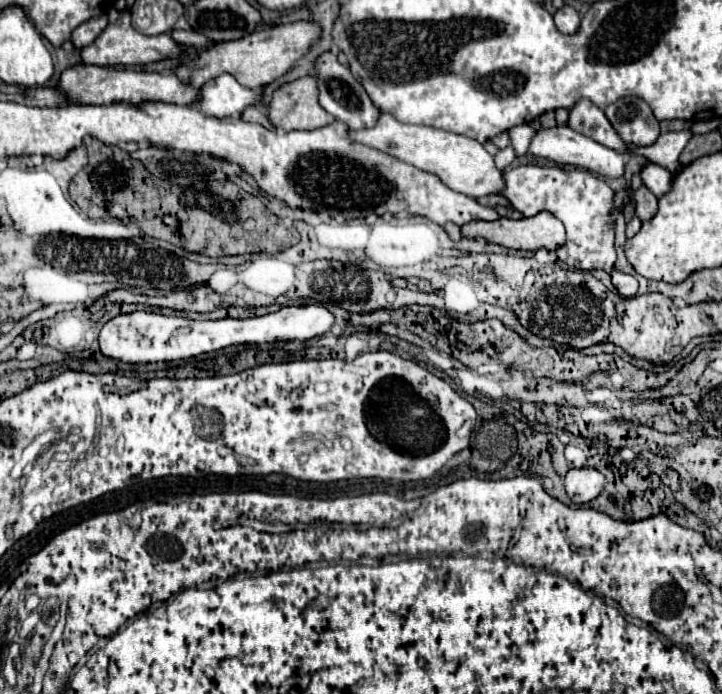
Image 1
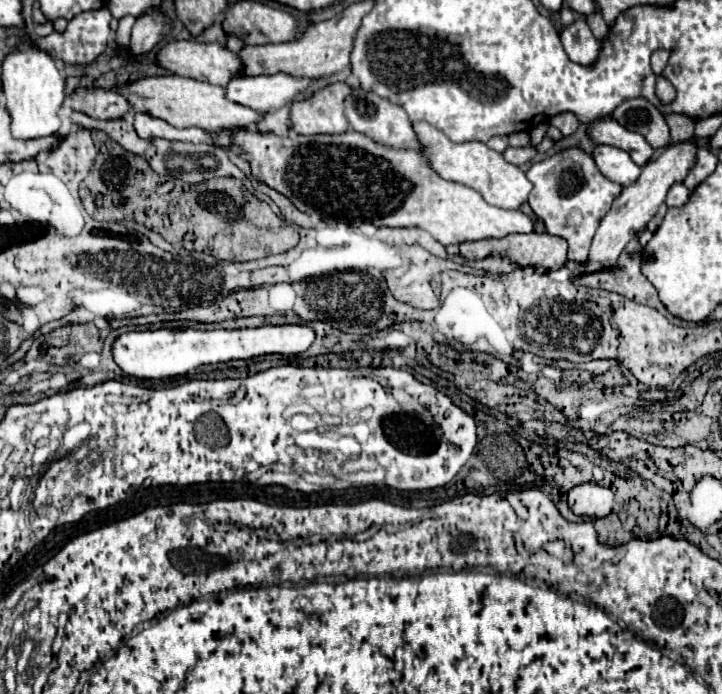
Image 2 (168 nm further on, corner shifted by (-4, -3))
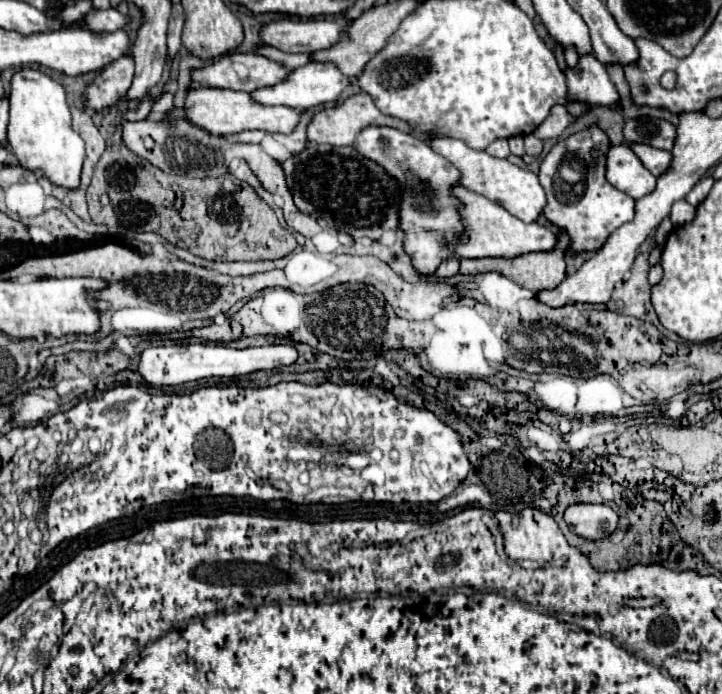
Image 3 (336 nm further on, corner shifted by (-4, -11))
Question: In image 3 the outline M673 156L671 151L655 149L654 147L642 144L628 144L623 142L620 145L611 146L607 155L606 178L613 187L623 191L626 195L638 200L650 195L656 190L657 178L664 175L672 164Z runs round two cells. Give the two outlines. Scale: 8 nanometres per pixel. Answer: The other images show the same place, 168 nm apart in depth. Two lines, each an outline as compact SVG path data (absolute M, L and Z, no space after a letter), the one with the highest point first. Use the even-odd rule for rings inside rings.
M628 142L609 149L606 178L613 187L634 200L650 195L657 187L656 176L644 167Z
M630 144L631 149L640 158L644 167L655 175L656 178L664 175L670 168L673 160L671 151L655 149L654 147L644 146L642 144Z

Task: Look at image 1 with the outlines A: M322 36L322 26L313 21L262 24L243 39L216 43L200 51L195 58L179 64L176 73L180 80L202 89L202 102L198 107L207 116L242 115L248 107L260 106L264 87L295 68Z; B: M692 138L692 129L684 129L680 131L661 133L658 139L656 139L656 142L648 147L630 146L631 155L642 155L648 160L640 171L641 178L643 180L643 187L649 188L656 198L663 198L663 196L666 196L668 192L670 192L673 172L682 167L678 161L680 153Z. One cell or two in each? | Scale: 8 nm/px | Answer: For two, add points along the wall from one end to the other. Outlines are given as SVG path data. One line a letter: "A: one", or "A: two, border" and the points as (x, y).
A: two, border (200, 87), (222, 72), (231, 73), (240, 83), (247, 87), (263, 87)
B: two, border (648, 162), (657, 163), (672, 173)

